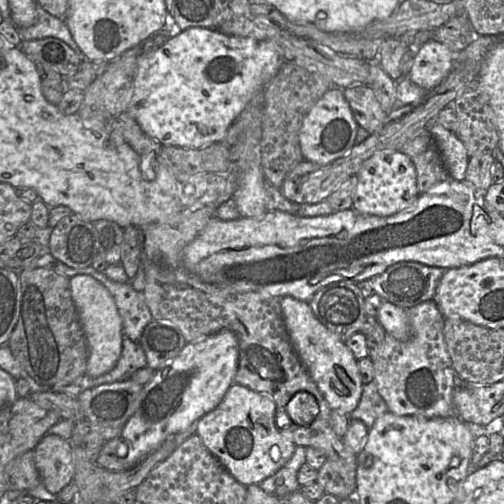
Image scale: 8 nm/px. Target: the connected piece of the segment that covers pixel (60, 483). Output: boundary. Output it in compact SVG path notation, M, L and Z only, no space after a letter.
M46 434L34 448L34 464L43 485L51 494L57 495L73 482L72 443L59 435Z

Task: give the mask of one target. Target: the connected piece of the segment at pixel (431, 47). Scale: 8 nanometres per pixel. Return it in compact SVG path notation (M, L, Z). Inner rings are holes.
M429 39L415 48L415 58L408 77L414 84L431 91L452 72L455 54L443 43Z

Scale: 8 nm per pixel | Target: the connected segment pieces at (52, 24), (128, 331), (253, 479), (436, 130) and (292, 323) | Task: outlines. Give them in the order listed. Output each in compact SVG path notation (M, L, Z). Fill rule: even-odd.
M38 4L37 15L38 18L34 25L27 28L17 28L17 32L22 38L22 41L37 40L47 37L57 38L73 49L82 62L90 61L74 41L70 30L65 23L65 18L52 16Z
M92 266L78 268L78 274L92 276L109 290L122 319L123 333L133 342L138 341L144 328L153 320L143 291L134 290L131 281L126 283L112 281Z
M234 382L220 404L198 420L197 434L207 448L243 485L259 484L275 474L293 456L296 444L292 434L281 430L276 423L276 403L270 395L254 391Z
M432 122L428 129L449 175L455 180L464 181L469 156L463 142L454 132L438 123Z
M285 296L280 301L287 332L297 356L327 400L330 408L349 415L358 406L364 386L358 360L346 346L346 341L343 341L315 317L308 302L291 296Z

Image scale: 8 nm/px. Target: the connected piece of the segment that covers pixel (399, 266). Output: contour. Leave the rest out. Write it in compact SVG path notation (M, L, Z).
M399 262L369 280L375 294L407 310L422 302L434 299L439 280L446 270L442 267L427 266L419 262Z

